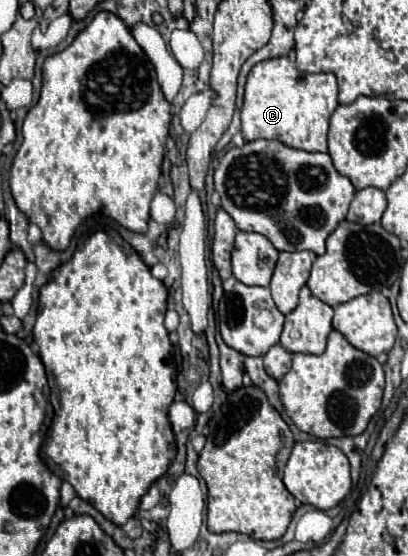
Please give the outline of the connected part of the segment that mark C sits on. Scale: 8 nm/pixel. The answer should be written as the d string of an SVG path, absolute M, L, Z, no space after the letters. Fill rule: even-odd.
M291 50L287 56L263 60L253 66L253 70L247 76L245 84L245 102L241 110L241 122L243 122L243 136L245 140L279 140L291 148L299 148L305 152L327 152L327 128L329 118L339 106L338 84L333 74L309 74L301 72L296 67L296 53Z

